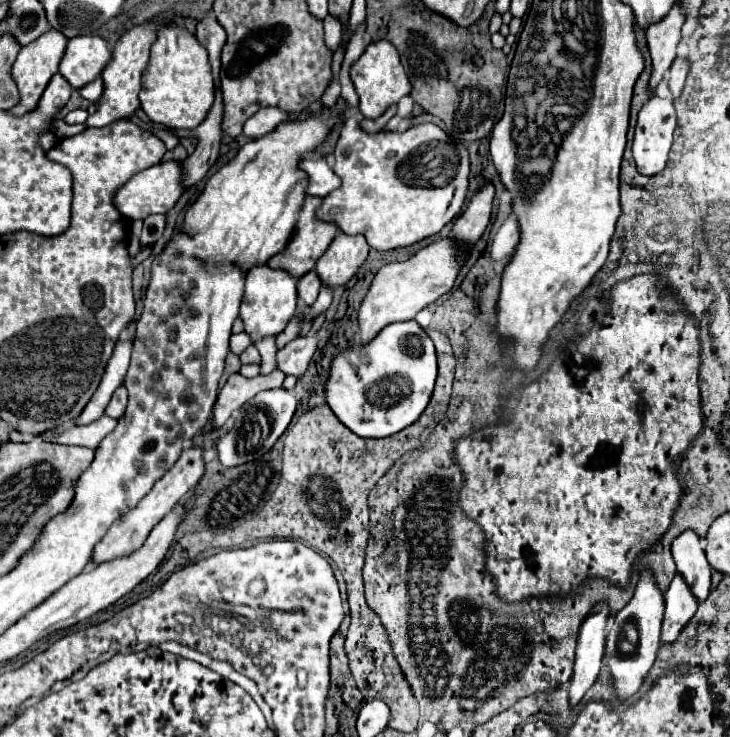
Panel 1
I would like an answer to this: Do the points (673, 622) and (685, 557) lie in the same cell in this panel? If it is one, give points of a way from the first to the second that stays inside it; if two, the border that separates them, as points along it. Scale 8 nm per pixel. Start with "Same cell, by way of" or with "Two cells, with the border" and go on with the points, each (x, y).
Two cells, with the border (678, 572), (679, 576), (685, 579), (685, 584), (689, 585), (689, 588), (692, 589), (693, 596), (696, 597), (696, 599), (699, 602)

